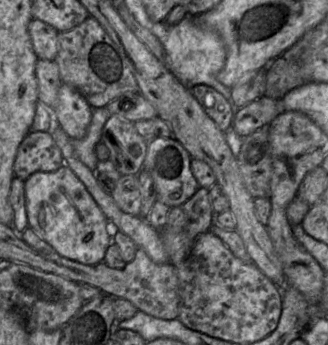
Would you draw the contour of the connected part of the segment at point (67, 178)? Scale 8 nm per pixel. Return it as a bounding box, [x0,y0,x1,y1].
[24,163,113,265]

